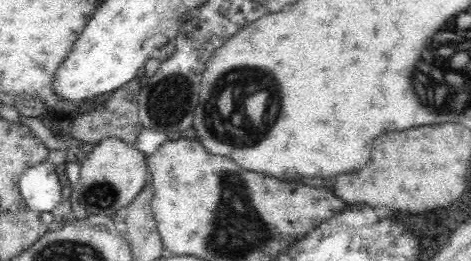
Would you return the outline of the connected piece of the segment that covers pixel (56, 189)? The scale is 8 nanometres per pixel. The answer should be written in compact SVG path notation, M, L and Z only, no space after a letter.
M45 160L37 163L35 166L28 167L28 170L21 174L19 178L20 192L32 214L37 215L42 212L51 212L63 201L61 190L63 190L65 185L65 178L58 170L57 165Z

